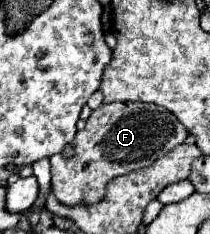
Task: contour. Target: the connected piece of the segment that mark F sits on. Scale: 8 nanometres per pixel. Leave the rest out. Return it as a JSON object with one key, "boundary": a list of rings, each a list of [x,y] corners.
{"boundary":[[[115,102],[115,104],[101,104],[87,120],[87,126],[75,134],[75,140],[67,144],[59,154],[51,156],[51,188],[57,196],[57,200],[65,206],[73,206],[79,202],[93,204],[103,198],[105,184],[121,174],[129,174],[133,170],[145,168],[157,158],[171,152],[177,144],[185,142],[187,138],[185,126],[171,114],[169,110],[163,110],[163,106],[155,104],[143,104],[143,102]]]}

